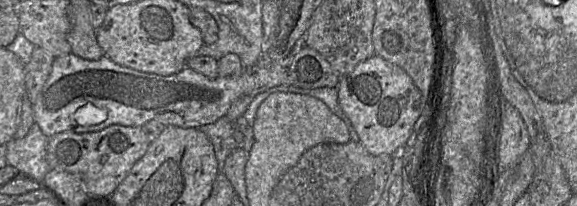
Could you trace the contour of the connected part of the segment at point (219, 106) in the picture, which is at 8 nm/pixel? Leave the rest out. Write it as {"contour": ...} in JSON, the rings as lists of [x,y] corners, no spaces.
{"contour":[[[264,52],[253,68],[244,68],[239,76],[209,78],[187,65],[178,73],[162,76],[119,65],[106,56],[88,60],[69,53],[55,58],[33,105],[34,122],[47,137],[63,131],[99,131],[113,124],[142,127],[150,120],[199,128],[225,116],[238,97],[254,90],[254,70],[267,61],[271,60]]]}

